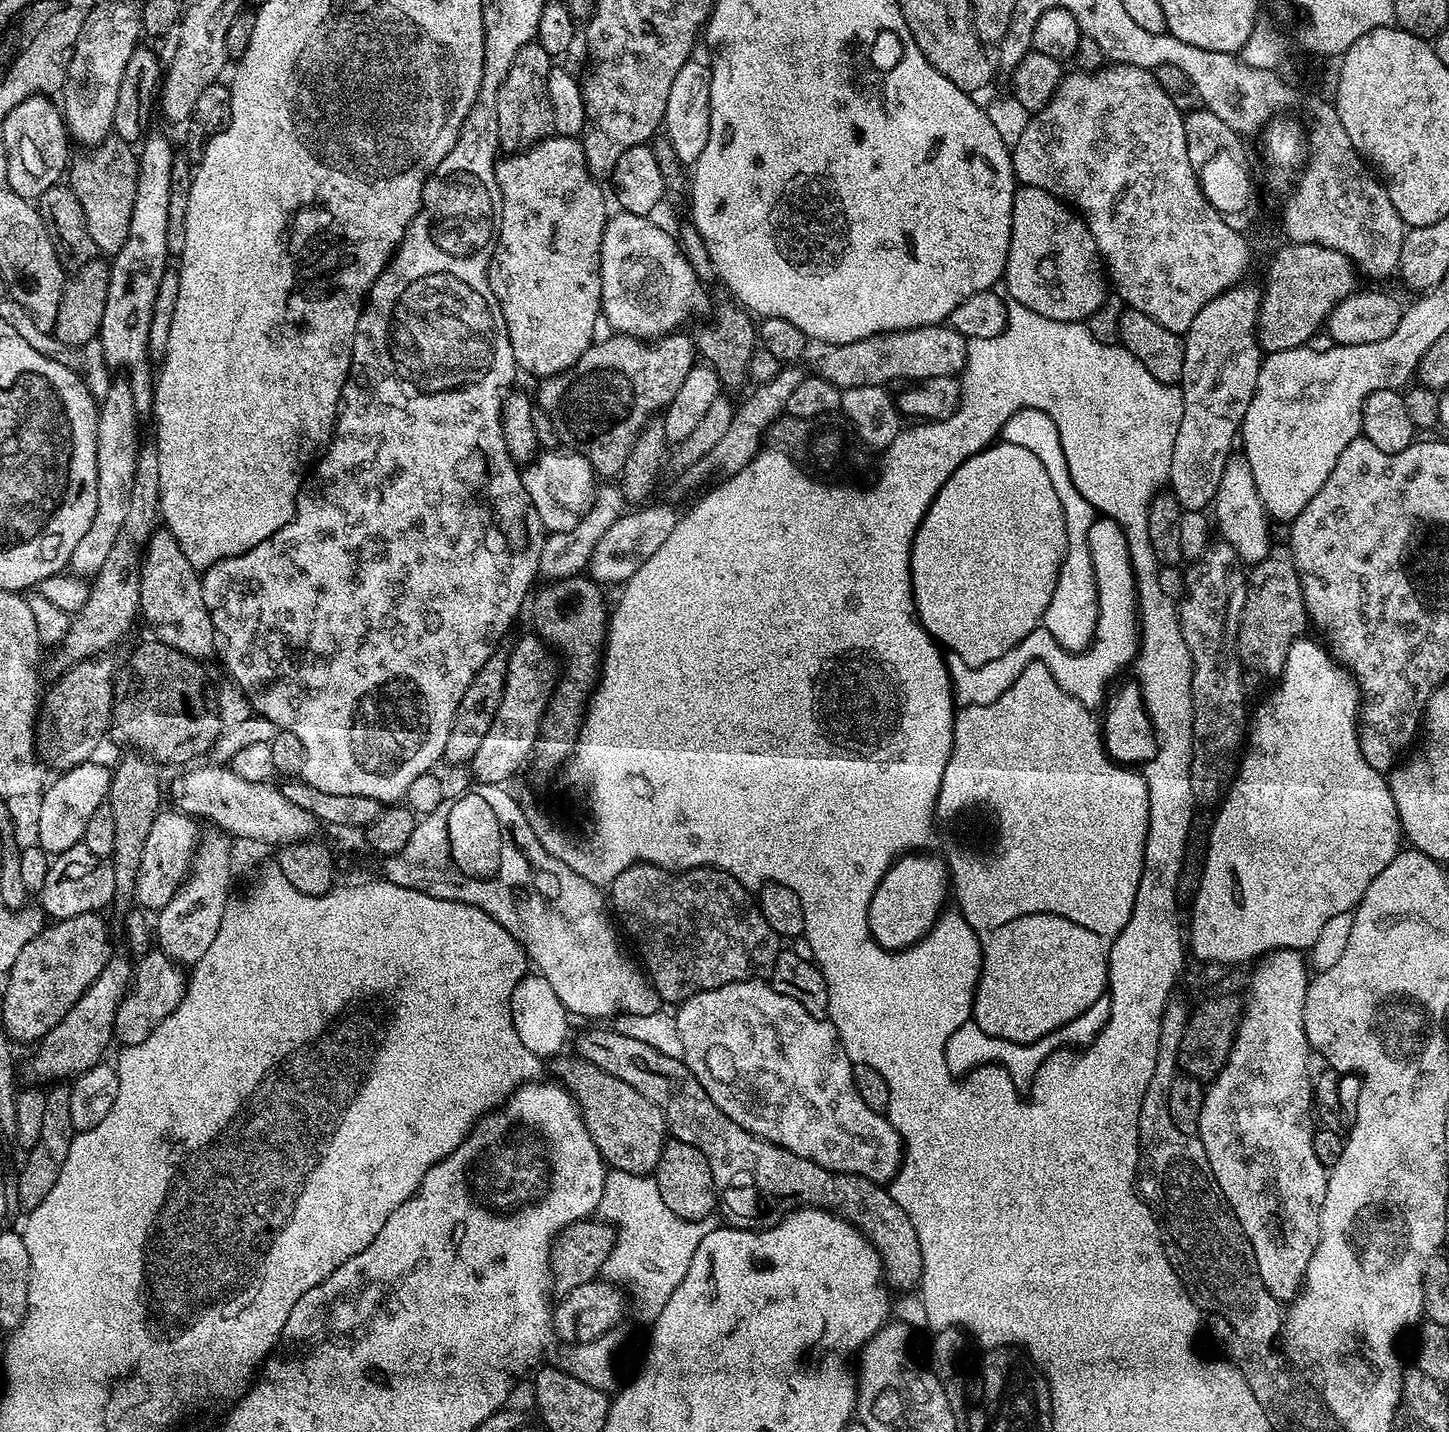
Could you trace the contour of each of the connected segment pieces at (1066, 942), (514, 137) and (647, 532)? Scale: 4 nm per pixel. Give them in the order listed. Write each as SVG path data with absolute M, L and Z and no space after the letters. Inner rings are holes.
M1028 916L1028 920L1016 920L1016 924L1008 924L1008 928L988 928L972 934L976 940L976 980L972 980L972 1000L968 1000L968 1016L960 1020L960 1028L944 1040L944 1064L948 1064L948 1076L972 1076L972 1072L980 1072L980 1068L992 1068L992 1064L1004 1064L1004 1072L1008 1072L1008 1080L1012 1080L1012 1088L1016 1088L1016 1096L1020 1100L1028 1100L1028 1096L1036 1096L1040 1088L1036 1088L1036 1076L1040 1076L1040 1068L1048 1064L1048 1060L1080 1060L1080 1056L1088 1056L1096 1044L1100 1044L1100 1036L1108 1032L1108 1024L1112 1024L1112 1004L1116 1004L1116 992L1112 992L1112 952L1116 952L1116 944L1120 944L1118 932L1096 932L1096 928L1088 928L1088 924L1080 924L1080 920L1052 920L1052 916ZM996 1040L1000 1044L1008 1044L1008 1052L996 1052Z
M539 42L527 44L518 50L514 66L510 66L498 90L498 142L501 153L522 152L537 140L553 135L554 110L548 93L548 79L553 66L554 58L542 50Z
M649 503L637 510L625 511L620 520L614 522L614 526L606 530L606 534L602 534L602 538L594 546L594 552L586 569L587 575L597 584L601 586L627 584L631 576L638 574L638 566L642 566L642 562L646 562L646 558L656 553L658 546L662 546L662 542L670 538L670 530L674 530L678 512L675 512L668 504L656 503Z

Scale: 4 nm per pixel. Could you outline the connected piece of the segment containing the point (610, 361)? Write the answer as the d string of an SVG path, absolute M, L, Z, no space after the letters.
M613 334L608 340L593 342L586 354L574 362L574 366L539 381L540 389L534 392L535 403L549 415L560 436L560 444L579 456L585 456L597 477L619 477L626 466L626 458L630 458L636 435L648 425L649 420L663 413L674 394L678 394L682 382L686 382L686 374L690 374L690 370L696 367L696 341L691 335L680 335L684 334L669 334L651 342L641 342L635 336Z

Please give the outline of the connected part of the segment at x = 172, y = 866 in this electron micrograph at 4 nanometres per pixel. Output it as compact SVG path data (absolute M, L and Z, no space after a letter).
M161 810L154 818L154 826L150 826L136 883L136 904L153 914L164 908L166 902L170 902L170 898L174 898L174 894L184 884L188 873L192 871L192 859L202 835L201 825L193 817L179 810L171 811Z

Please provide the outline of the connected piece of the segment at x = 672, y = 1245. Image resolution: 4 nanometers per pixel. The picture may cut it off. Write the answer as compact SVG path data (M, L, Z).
M609 1171L604 1178L604 1189L598 1209L599 1219L616 1229L616 1245L606 1265L606 1276L612 1284L625 1286L633 1284L640 1288L636 1296L636 1308L648 1322L670 1302L670 1294L678 1290L678 1282L686 1278L694 1250L718 1227L715 1219L683 1220L662 1202L658 1186L651 1175L639 1176L629 1172Z

